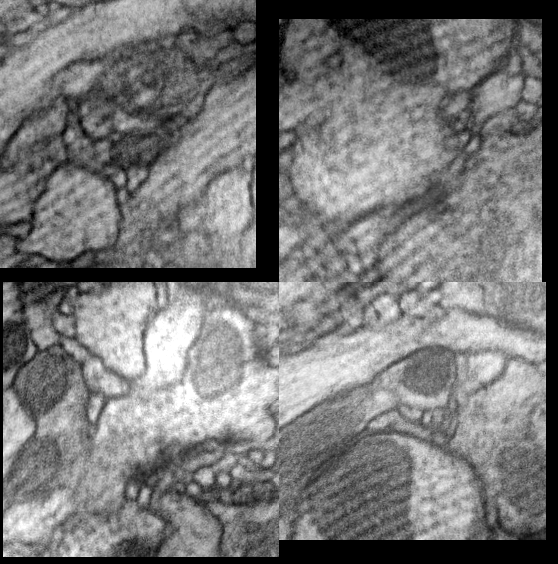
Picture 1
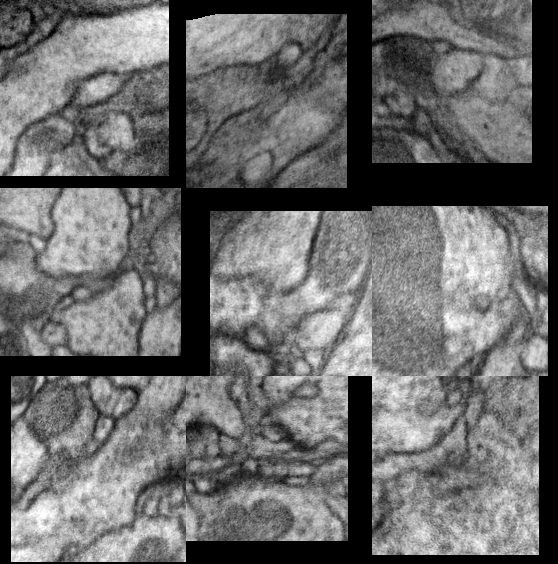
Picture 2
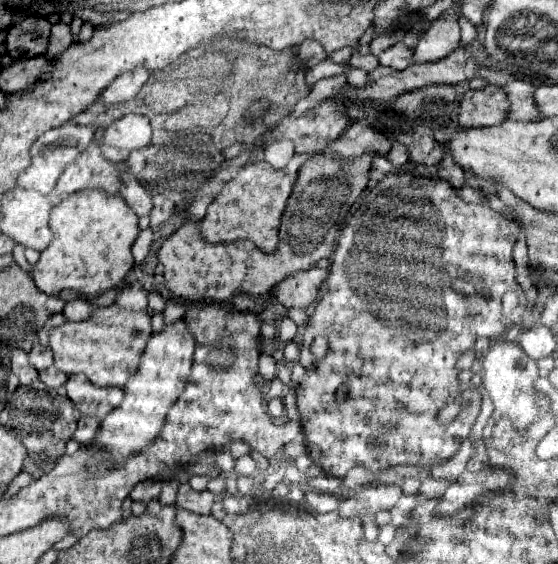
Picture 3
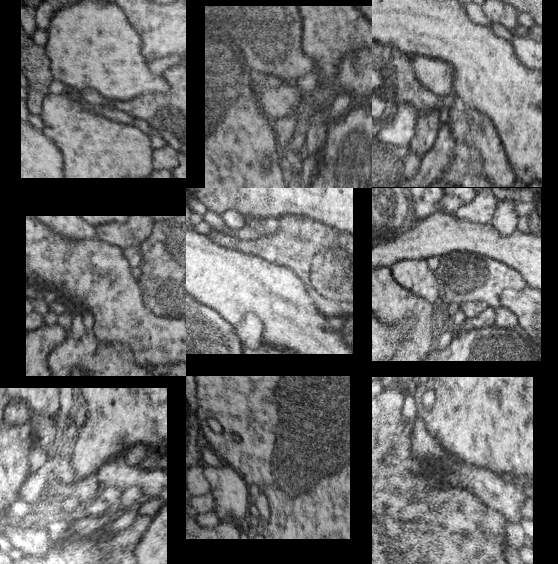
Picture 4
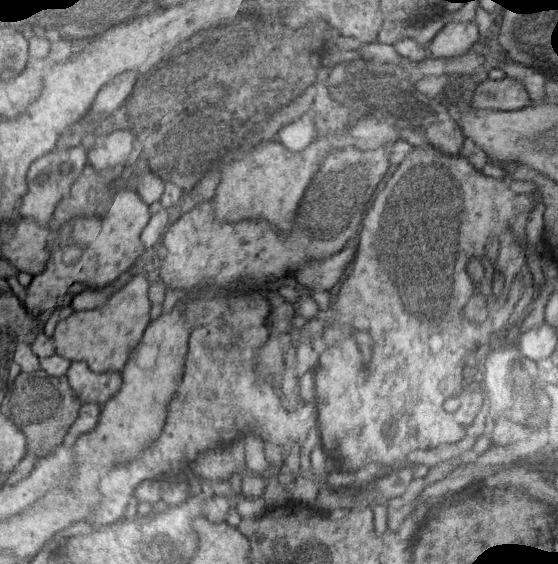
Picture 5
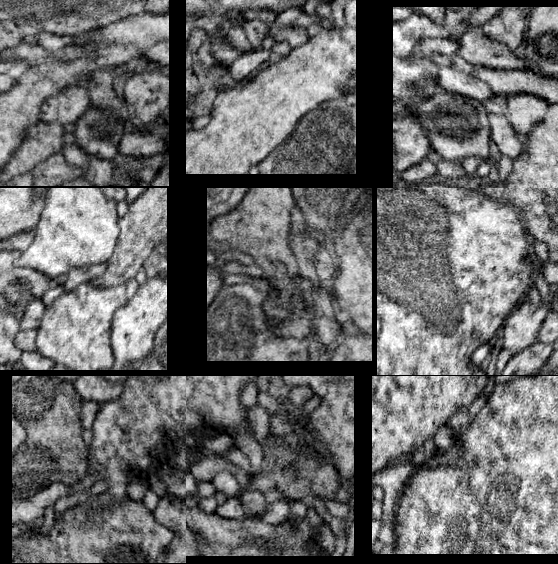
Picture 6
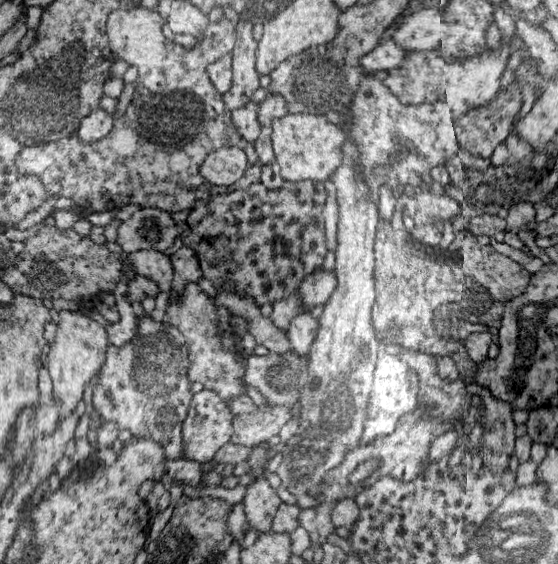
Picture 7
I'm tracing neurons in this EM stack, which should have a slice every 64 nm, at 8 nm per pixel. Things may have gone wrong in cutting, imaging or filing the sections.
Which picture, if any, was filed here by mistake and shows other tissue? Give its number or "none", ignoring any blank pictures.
7

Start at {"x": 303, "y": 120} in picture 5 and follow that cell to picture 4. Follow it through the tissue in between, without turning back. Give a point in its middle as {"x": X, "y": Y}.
{"x": 248, "y": 331}

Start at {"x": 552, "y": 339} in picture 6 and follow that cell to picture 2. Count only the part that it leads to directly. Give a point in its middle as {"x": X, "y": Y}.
{"x": 536, "y": 356}

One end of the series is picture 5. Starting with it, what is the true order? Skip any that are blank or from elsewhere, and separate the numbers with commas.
5, 3, 2, 4, 1, 6

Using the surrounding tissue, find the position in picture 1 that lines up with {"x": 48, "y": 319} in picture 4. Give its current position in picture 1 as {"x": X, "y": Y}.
{"x": 176, "y": 490}

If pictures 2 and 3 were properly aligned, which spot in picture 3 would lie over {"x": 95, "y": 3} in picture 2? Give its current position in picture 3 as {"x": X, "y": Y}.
{"x": 112, "y": 10}

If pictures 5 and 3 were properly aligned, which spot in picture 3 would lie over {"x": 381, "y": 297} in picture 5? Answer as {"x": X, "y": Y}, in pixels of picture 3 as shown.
{"x": 357, "y": 316}

